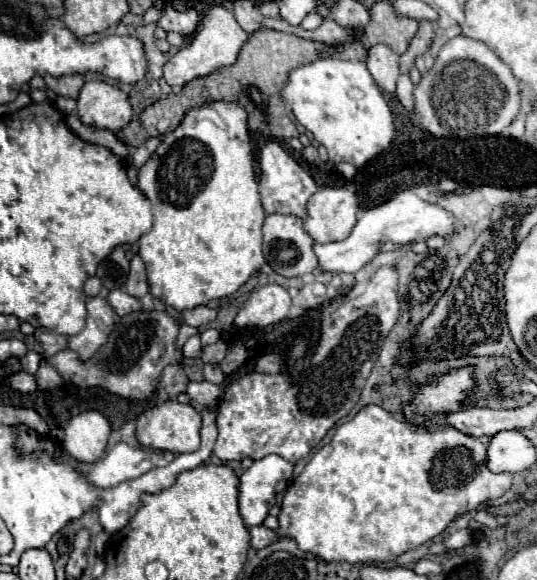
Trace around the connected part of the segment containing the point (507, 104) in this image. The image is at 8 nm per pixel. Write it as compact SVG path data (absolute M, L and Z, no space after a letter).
M455 36L439 50L435 66L421 74L421 80L413 90L413 100L417 124L433 136L469 138L471 134L487 134L489 130L499 134L521 110L521 84L509 66L485 44L467 36Z

